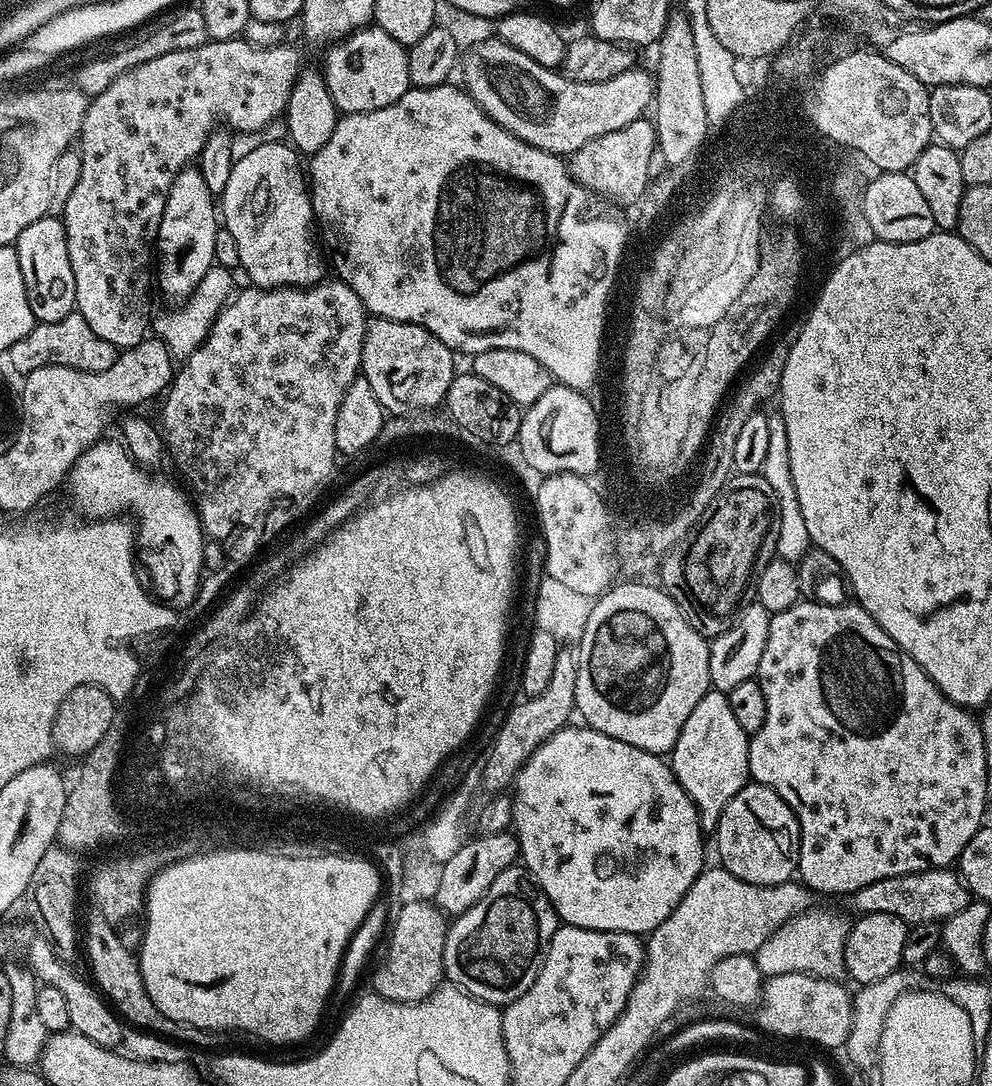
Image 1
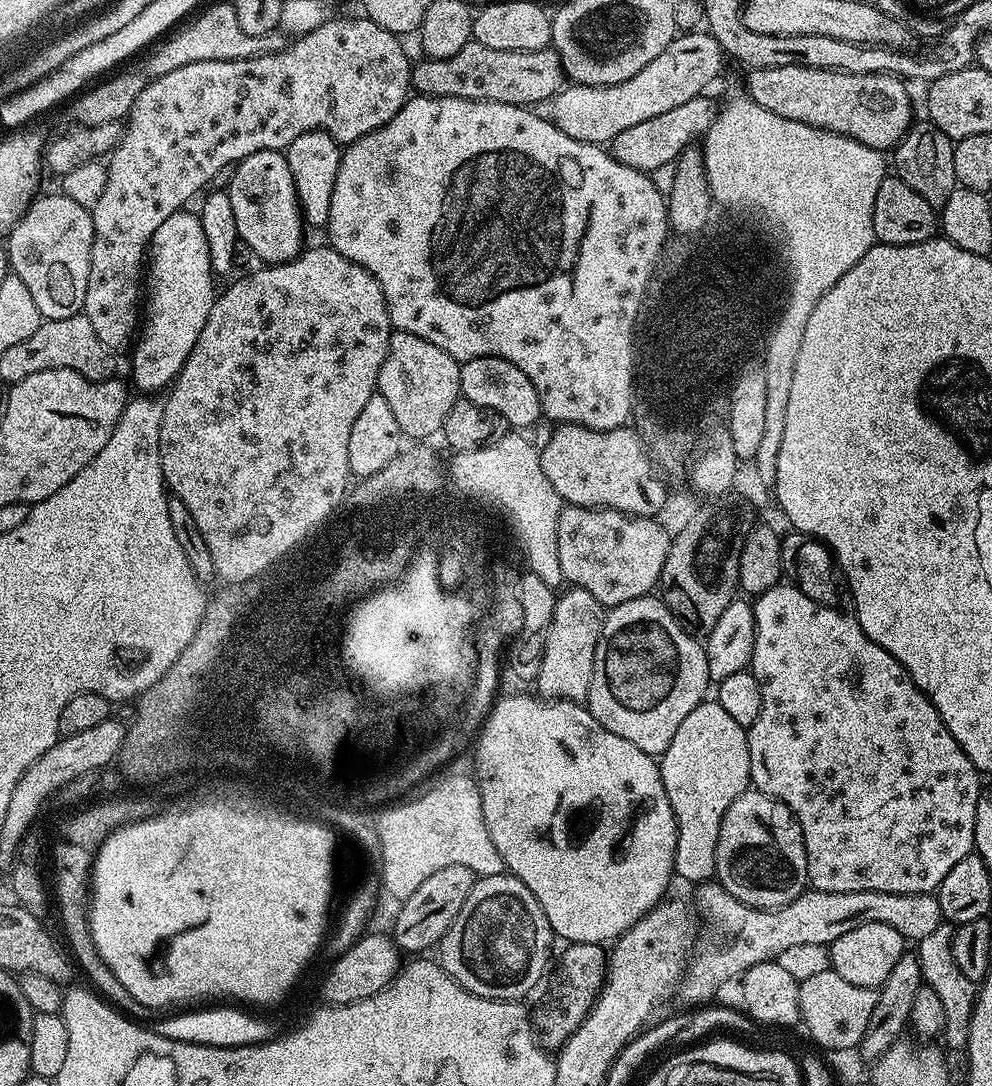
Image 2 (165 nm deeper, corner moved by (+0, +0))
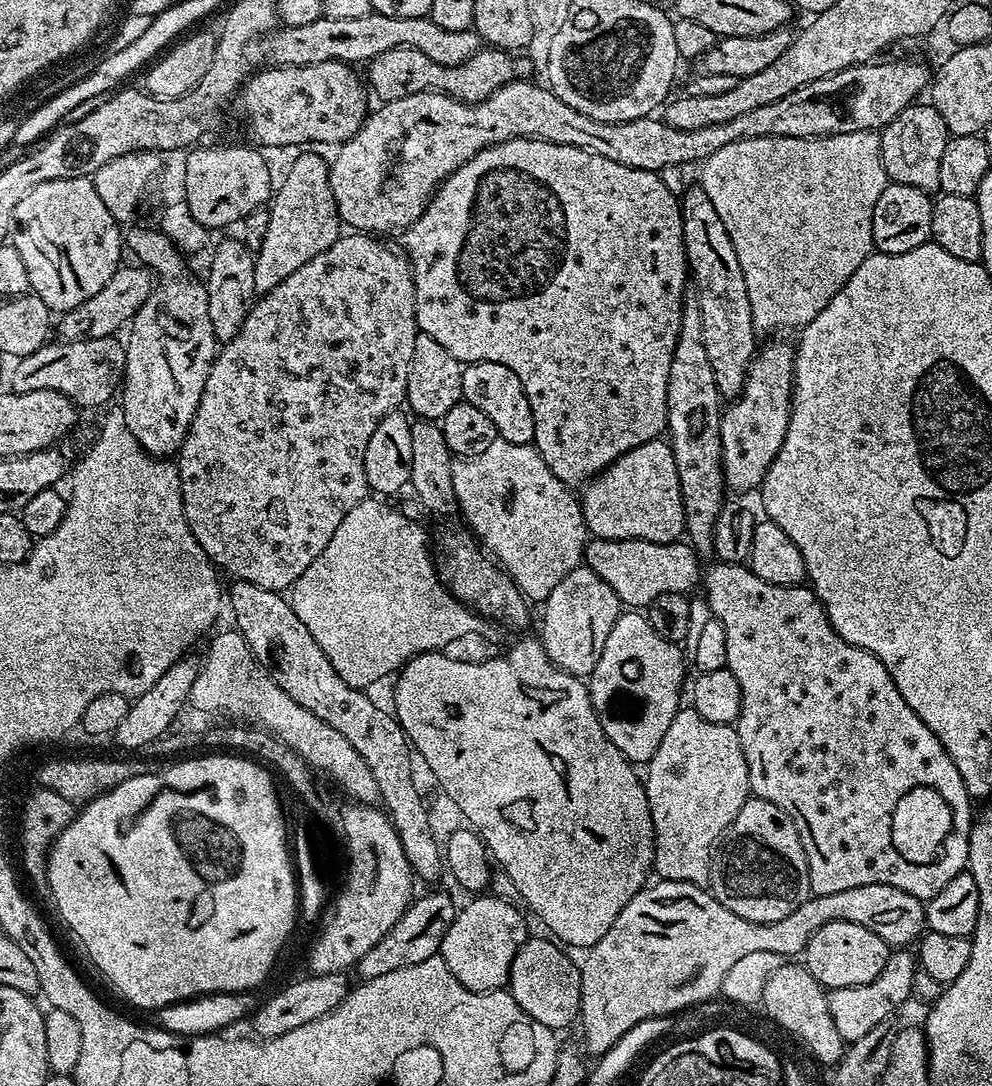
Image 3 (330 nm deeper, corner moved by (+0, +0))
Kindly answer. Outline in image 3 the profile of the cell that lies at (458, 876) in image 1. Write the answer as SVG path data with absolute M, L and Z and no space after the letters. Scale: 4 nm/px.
M444 892L417 895L402 914L402 918L398 918L396 925L381 938L378 946L362 954L354 969L355 975L360 975L359 979L367 982L374 978L382 978L382 974L390 974L390 970L398 970L402 966L414 966L414 962L426 962L426 958L439 953L442 938L452 925L452 919L457 911L458 904Z

